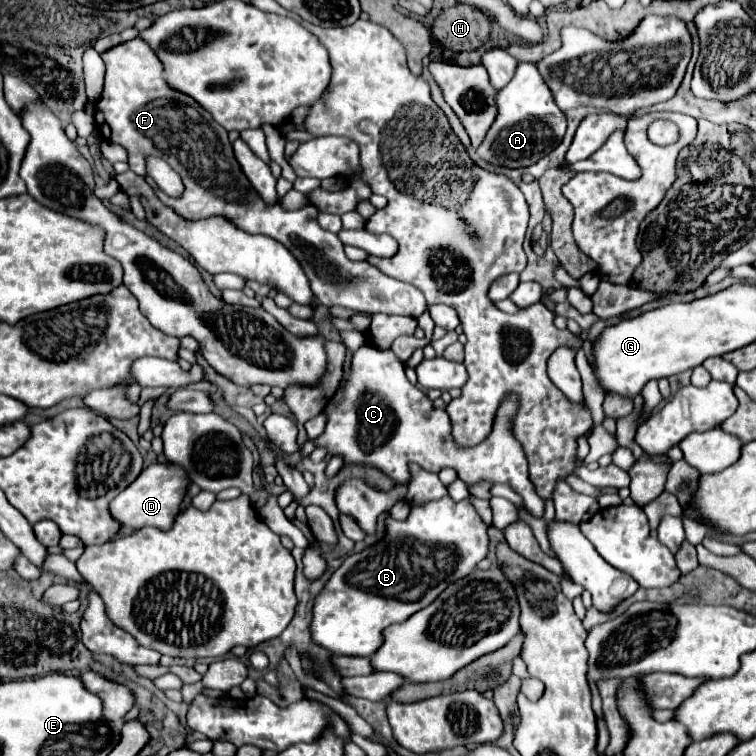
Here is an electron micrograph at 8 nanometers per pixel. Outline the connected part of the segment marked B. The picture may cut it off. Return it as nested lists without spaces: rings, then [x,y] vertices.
[[[442,497],[442,499],[430,501],[430,503],[422,505],[422,507],[414,507],[414,509],[410,511],[410,517],[408,517],[406,521],[388,519],[388,533],[386,533],[386,537],[384,537],[380,543],[376,543],[374,547],[368,547],[368,549],[362,551],[362,553],[350,555],[350,557],[330,575],[330,579],[328,579],[326,585],[324,585],[324,589],[322,589],[320,595],[316,597],[314,609],[312,609],[312,623],[310,623],[310,637],[312,637],[312,641],[314,641],[316,645],[332,651],[334,655],[370,657],[370,655],[380,647],[380,643],[382,643],[382,629],[386,629],[386,627],[392,625],[392,623],[402,623],[402,621],[406,621],[412,613],[416,613],[416,611],[420,611],[422,607],[430,605],[430,603],[438,597],[440,591],[444,591],[452,581],[456,581],[456,579],[460,579],[460,577],[466,577],[466,575],[476,567],[476,563],[486,557],[486,553],[488,553],[488,533],[486,533],[486,529],[488,529],[488,527],[484,525],[484,521],[480,521],[478,513],[472,509],[472,505],[470,505],[468,499],[462,499],[462,501],[454,503],[450,497]]]

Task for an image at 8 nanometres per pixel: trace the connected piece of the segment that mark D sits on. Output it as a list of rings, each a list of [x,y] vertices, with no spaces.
[[[150,465],[146,467],[122,493],[118,493],[110,503],[110,515],[124,527],[142,529],[142,527],[156,527],[168,531],[180,511],[180,503],[188,485],[188,477],[178,465]]]

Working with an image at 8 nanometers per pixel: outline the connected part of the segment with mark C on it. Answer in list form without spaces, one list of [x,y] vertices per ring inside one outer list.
[[[364,343],[352,353],[348,377],[324,409],[328,423],[324,433],[314,439],[314,445],[326,449],[332,457],[336,453],[342,455],[344,465],[370,465],[398,485],[410,483],[412,479],[408,463],[418,463],[430,473],[440,473],[444,467],[452,467],[468,487],[482,481],[504,483],[522,497],[524,507],[534,517],[542,517],[544,501],[536,495],[524,451],[510,433],[510,417],[514,411],[516,397],[510,395],[498,409],[494,433],[490,433],[490,437],[478,447],[458,449],[450,441],[448,413],[436,409],[434,403],[406,379],[404,363],[394,355],[394,351]]]

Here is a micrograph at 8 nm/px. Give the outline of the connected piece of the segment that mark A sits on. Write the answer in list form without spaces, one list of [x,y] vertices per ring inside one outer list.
[[[518,63],[512,81],[498,91],[496,107],[498,115],[482,145],[476,149],[478,157],[492,165],[502,165],[508,169],[530,167],[540,161],[540,157],[548,155],[566,133],[566,117],[554,103],[554,97],[548,85],[544,85],[544,79],[534,63]]]

